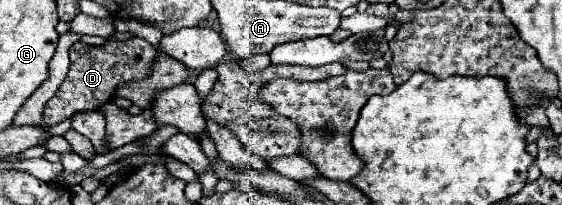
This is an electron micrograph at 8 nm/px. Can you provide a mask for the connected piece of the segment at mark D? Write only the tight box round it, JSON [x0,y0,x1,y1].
[42,38,158,126]

